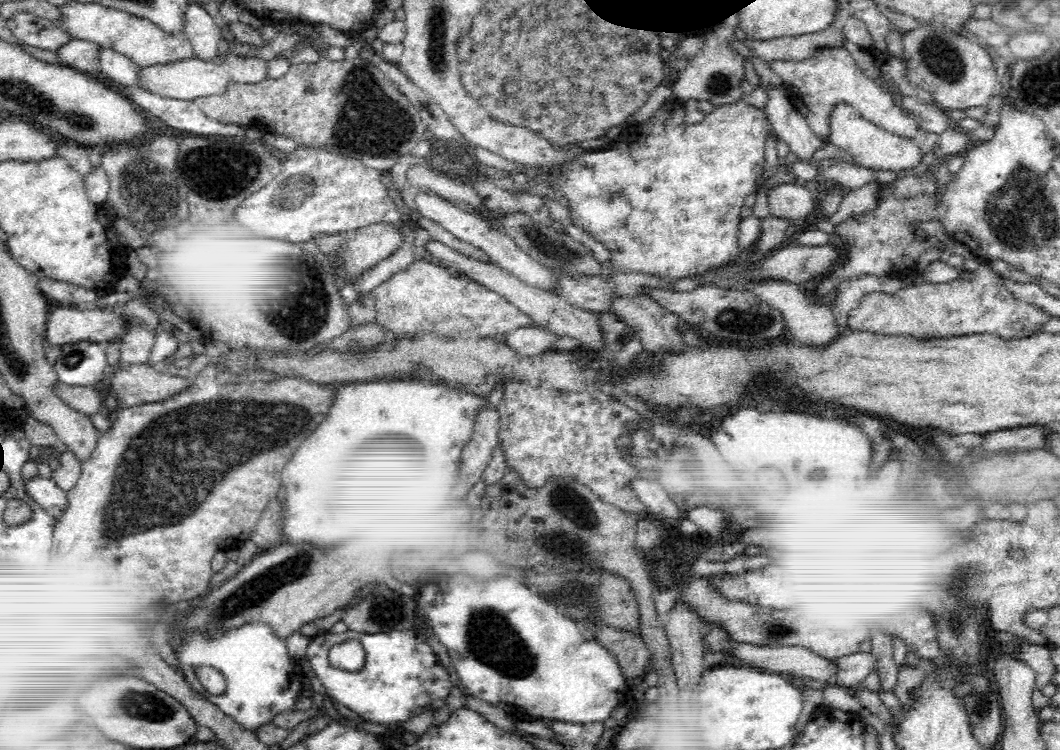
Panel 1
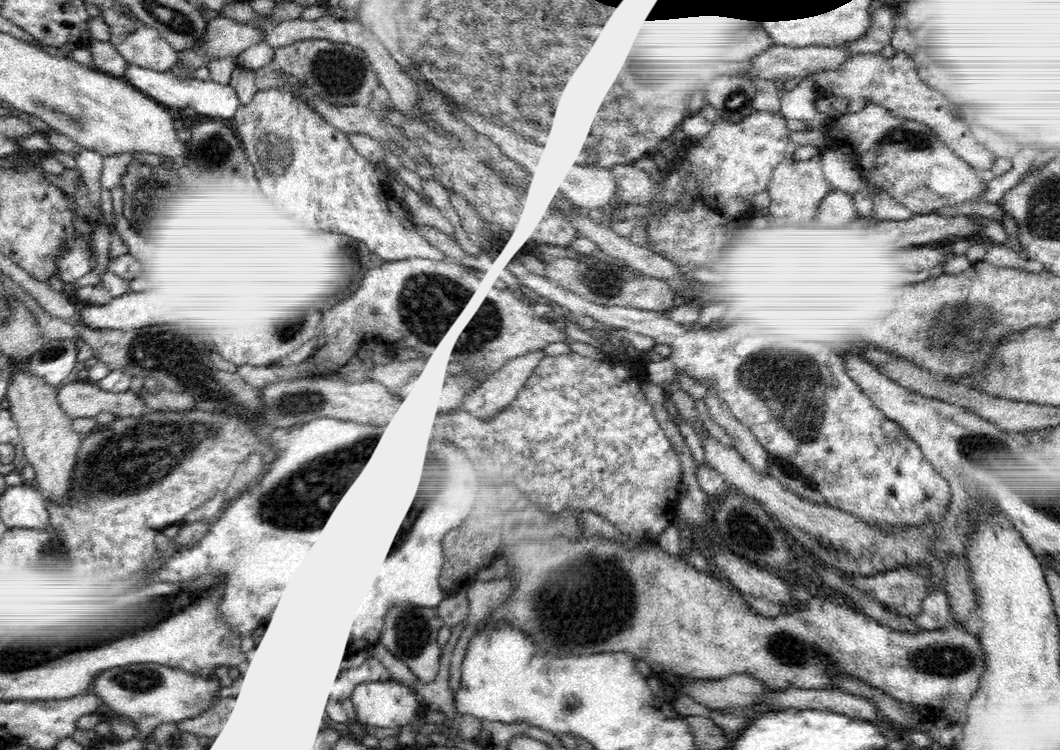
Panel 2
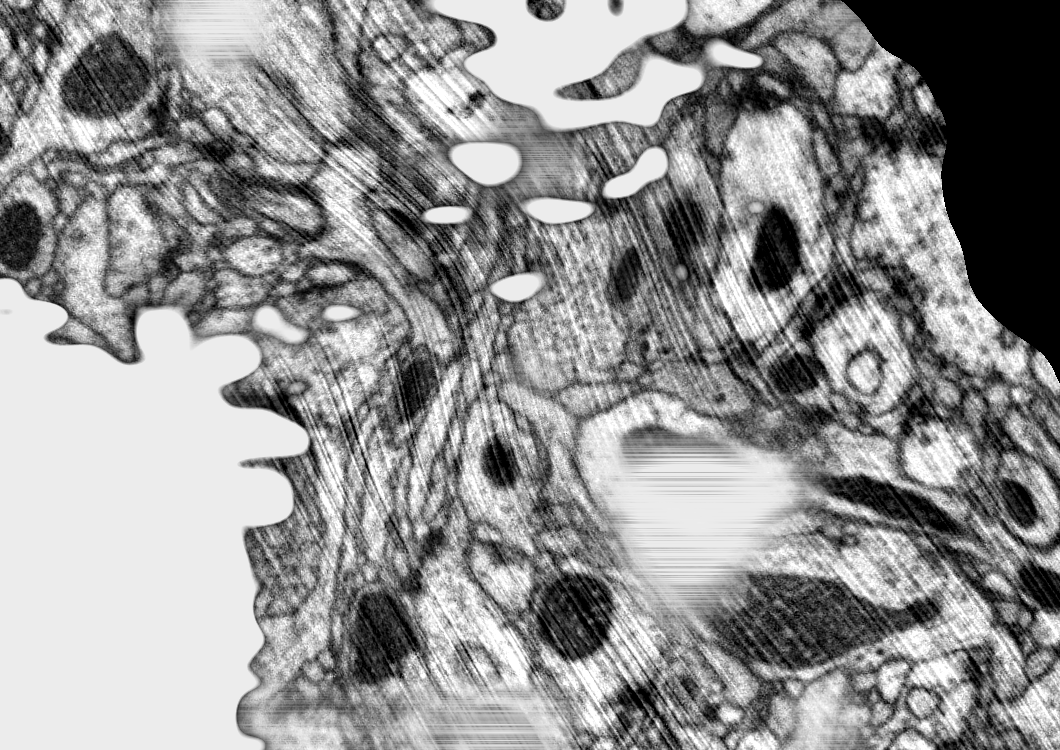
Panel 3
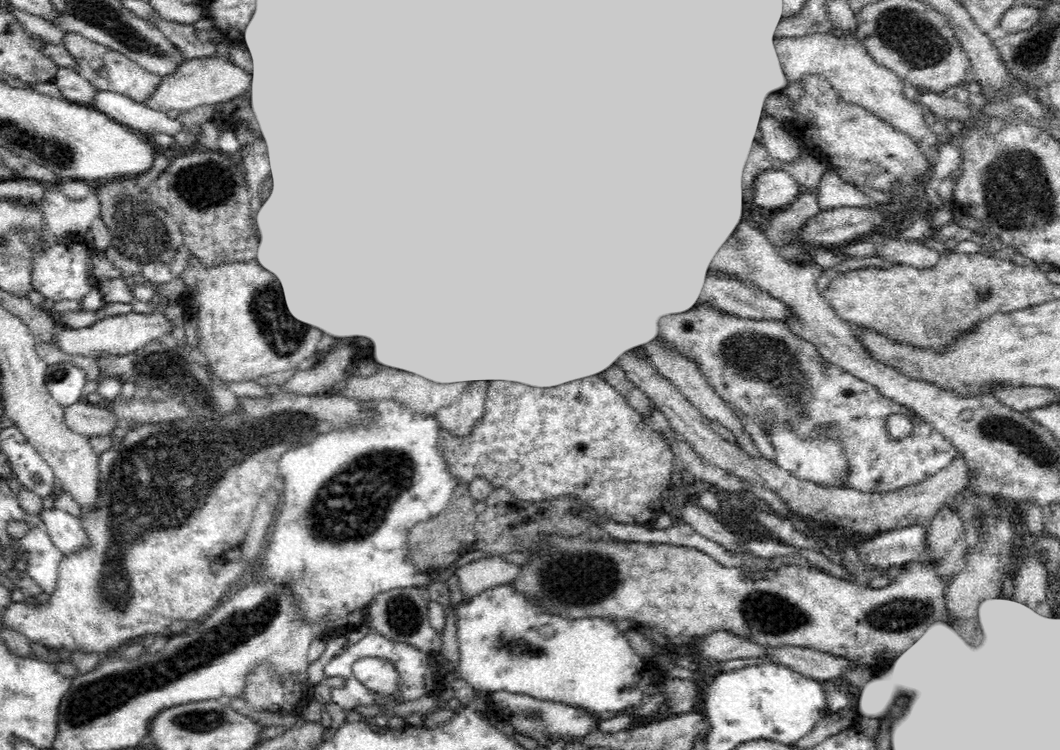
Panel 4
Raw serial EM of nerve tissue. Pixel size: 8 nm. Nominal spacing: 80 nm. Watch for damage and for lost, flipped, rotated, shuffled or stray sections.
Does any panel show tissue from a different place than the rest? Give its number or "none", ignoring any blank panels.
none

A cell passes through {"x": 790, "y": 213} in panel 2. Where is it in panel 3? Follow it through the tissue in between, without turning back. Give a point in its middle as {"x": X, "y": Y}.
{"x": 241, "y": 291}

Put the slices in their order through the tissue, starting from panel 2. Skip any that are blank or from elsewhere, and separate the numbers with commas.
2, 4, 3, 1

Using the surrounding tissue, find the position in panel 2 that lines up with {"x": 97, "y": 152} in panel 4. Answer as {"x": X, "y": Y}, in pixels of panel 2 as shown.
{"x": 113, "y": 121}

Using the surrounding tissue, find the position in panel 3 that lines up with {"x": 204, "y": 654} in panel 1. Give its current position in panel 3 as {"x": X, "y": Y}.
{"x": 946, "y": 495}

